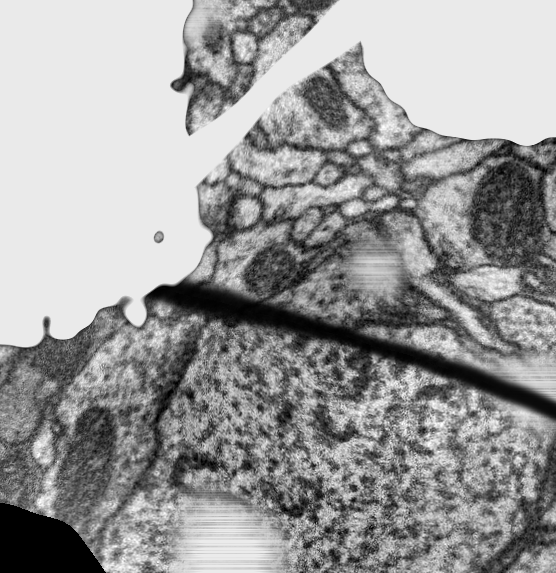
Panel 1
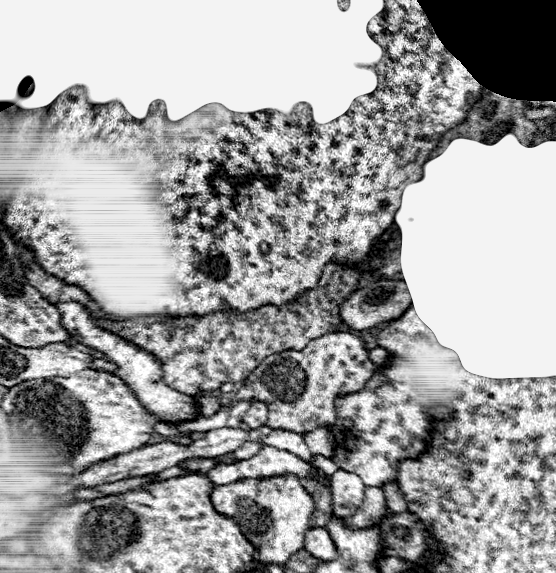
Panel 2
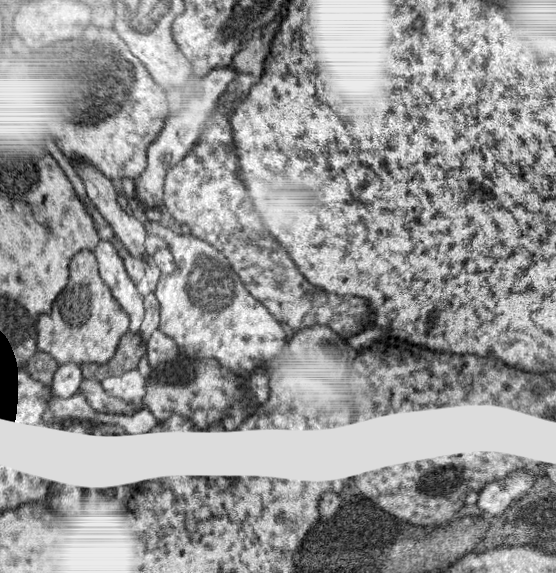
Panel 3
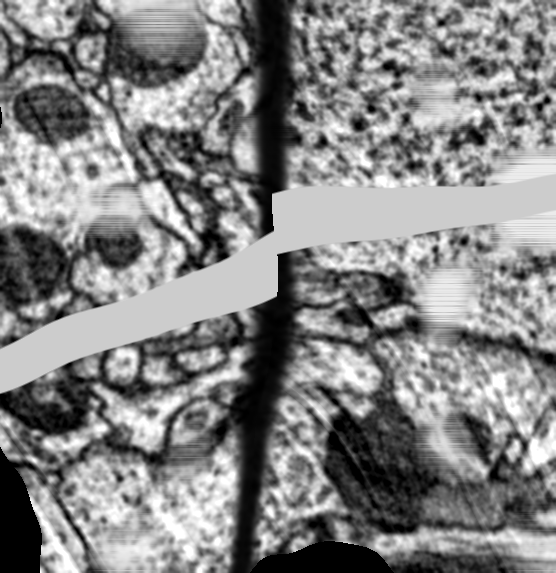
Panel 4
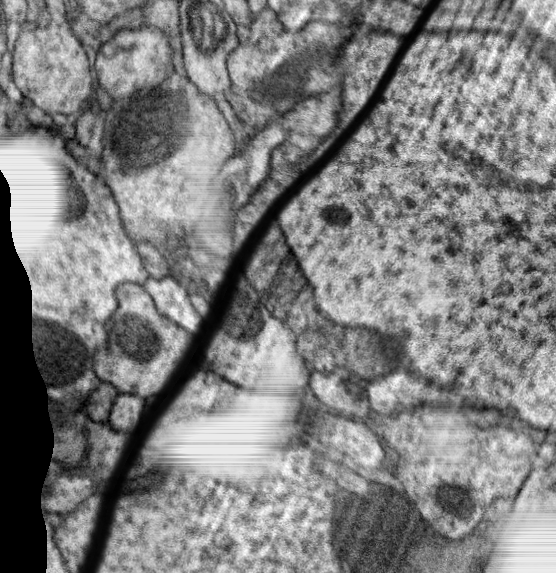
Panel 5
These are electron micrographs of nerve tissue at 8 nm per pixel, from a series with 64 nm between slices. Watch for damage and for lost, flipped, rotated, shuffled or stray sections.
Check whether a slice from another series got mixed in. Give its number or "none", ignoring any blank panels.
none

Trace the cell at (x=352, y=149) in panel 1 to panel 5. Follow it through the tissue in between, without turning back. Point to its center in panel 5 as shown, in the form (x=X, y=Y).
(x=174, y=303)

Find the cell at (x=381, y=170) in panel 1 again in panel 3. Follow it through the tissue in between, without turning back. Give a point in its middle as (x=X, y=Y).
(x=104, y=230)

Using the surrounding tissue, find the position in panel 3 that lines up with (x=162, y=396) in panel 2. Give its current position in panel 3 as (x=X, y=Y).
(x=155, y=167)

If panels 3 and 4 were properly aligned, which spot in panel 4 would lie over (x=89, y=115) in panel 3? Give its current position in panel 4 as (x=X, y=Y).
(x=158, y=71)

